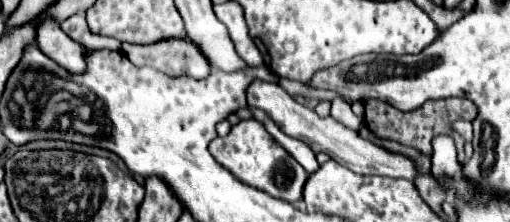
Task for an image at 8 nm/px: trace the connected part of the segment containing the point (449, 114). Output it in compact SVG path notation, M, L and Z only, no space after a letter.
M443 98L443 100L429 100L421 108L415 108L411 112L401 112L381 100L365 100L365 124L371 132L375 132L381 138L397 140L401 144L413 146L425 154L431 154L431 140L439 134L449 134L455 140L459 162L465 160L463 156L463 144L465 138L453 130L455 120L473 120L477 116L477 106L467 98Z

